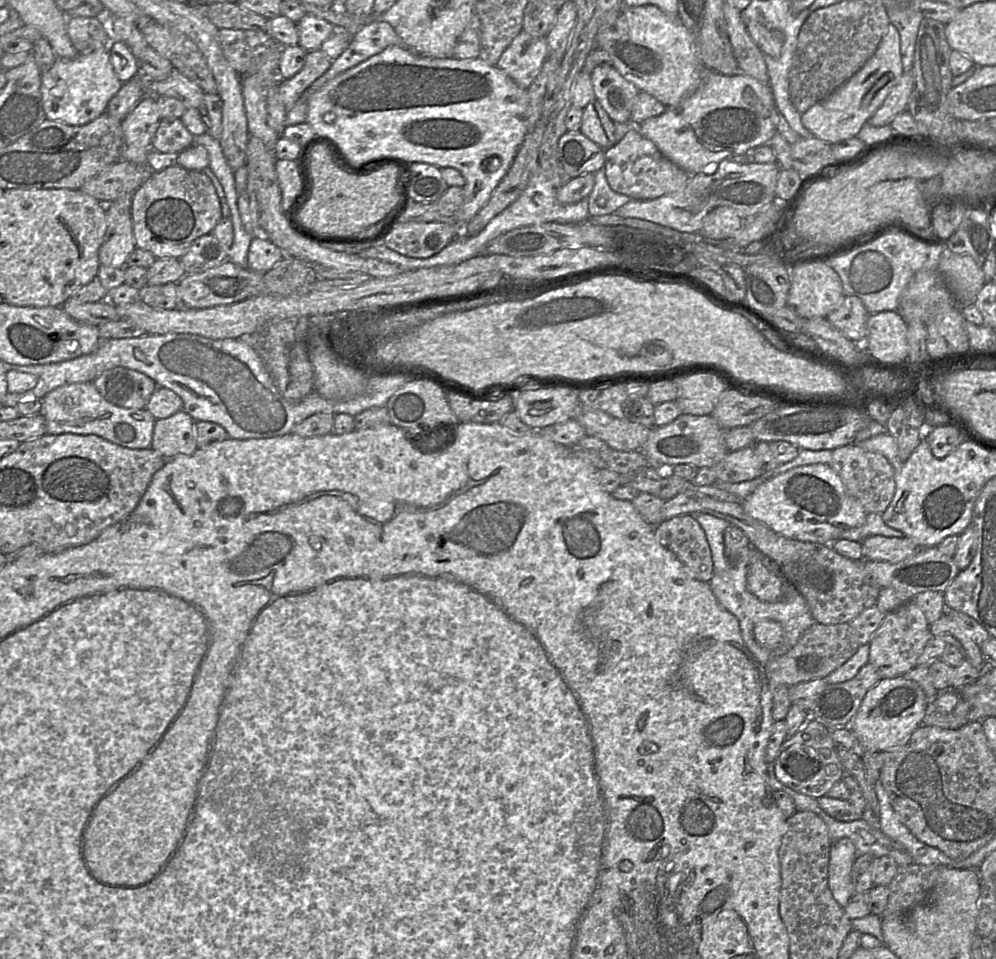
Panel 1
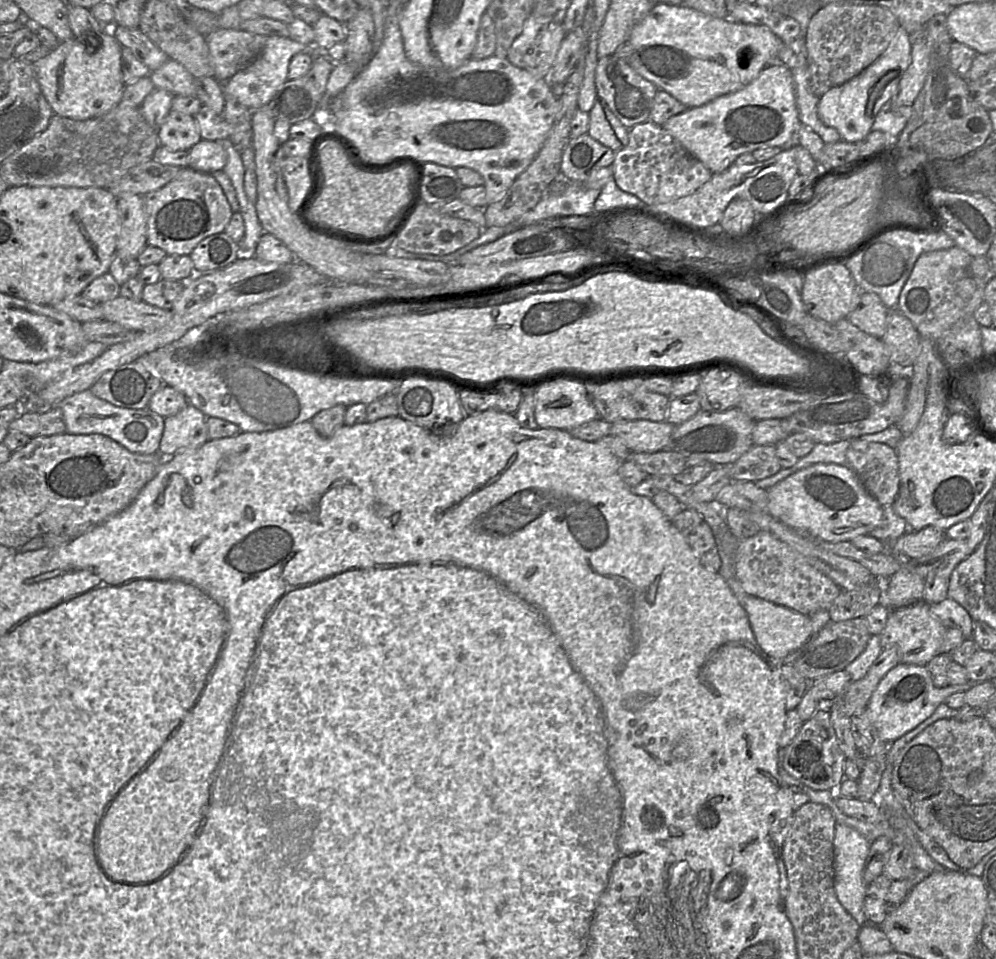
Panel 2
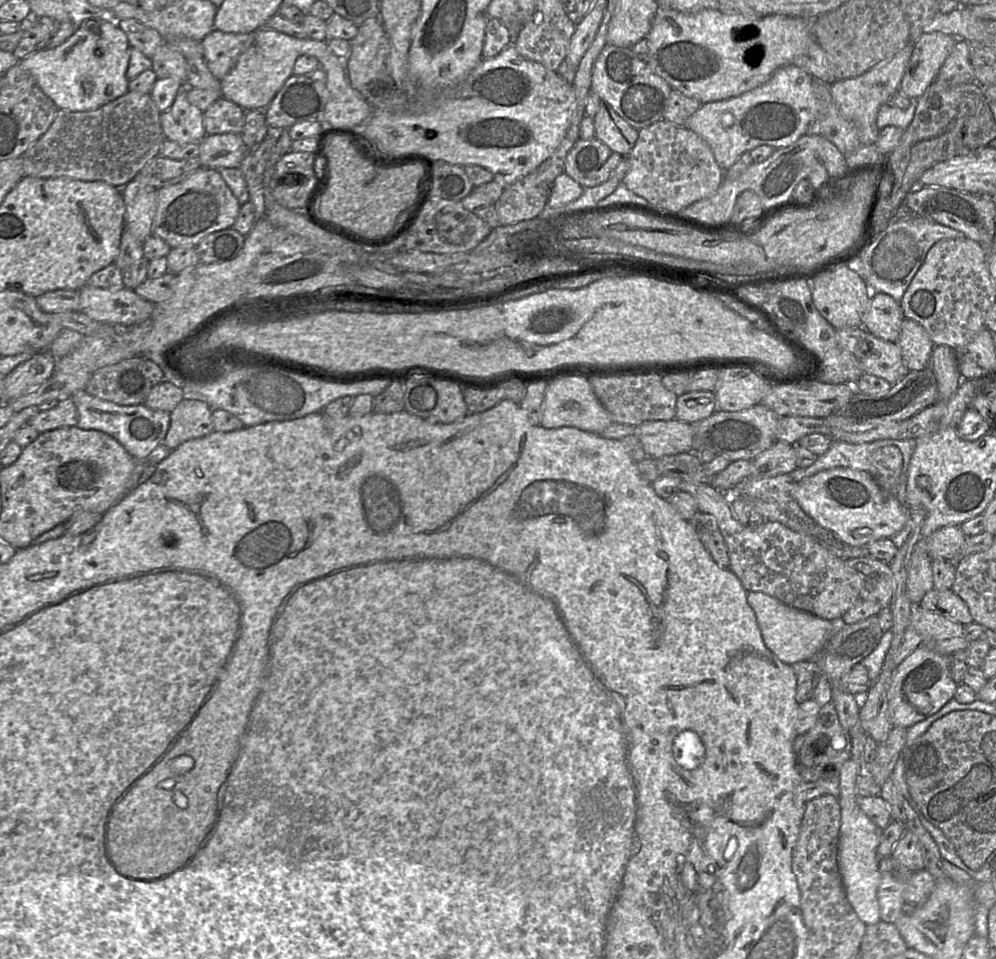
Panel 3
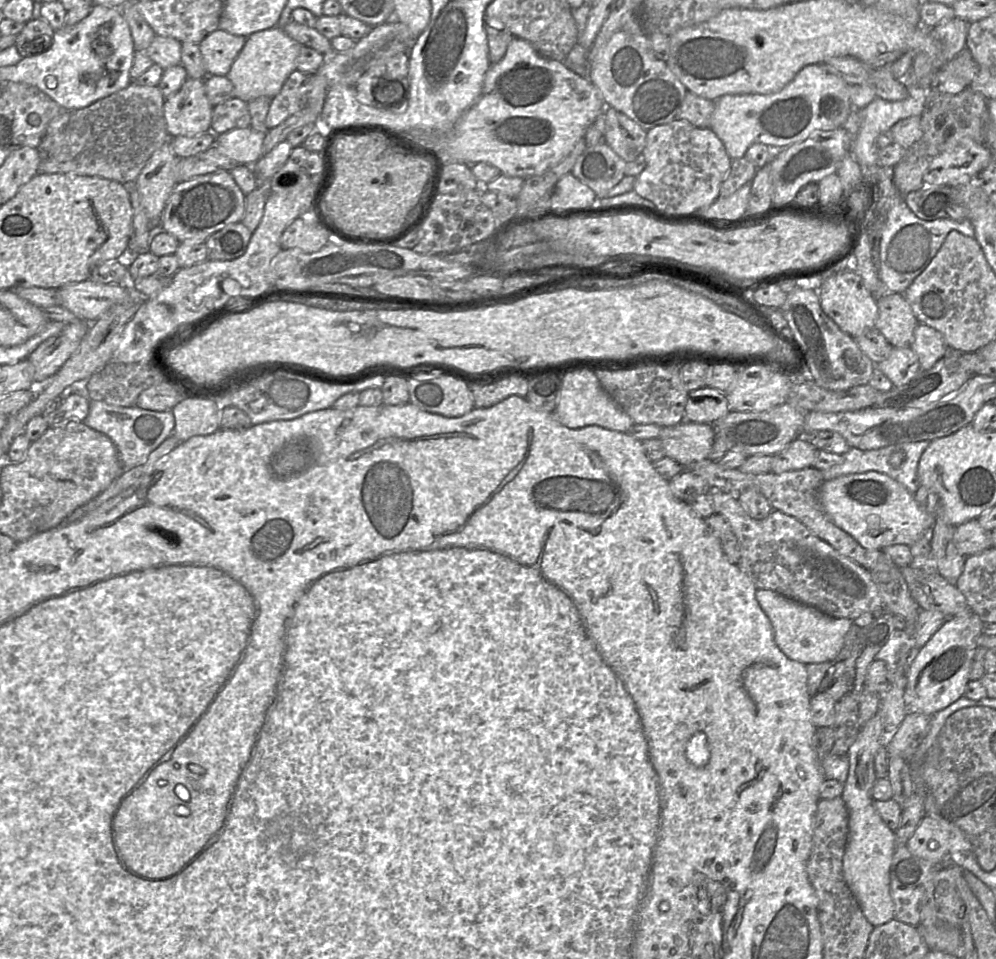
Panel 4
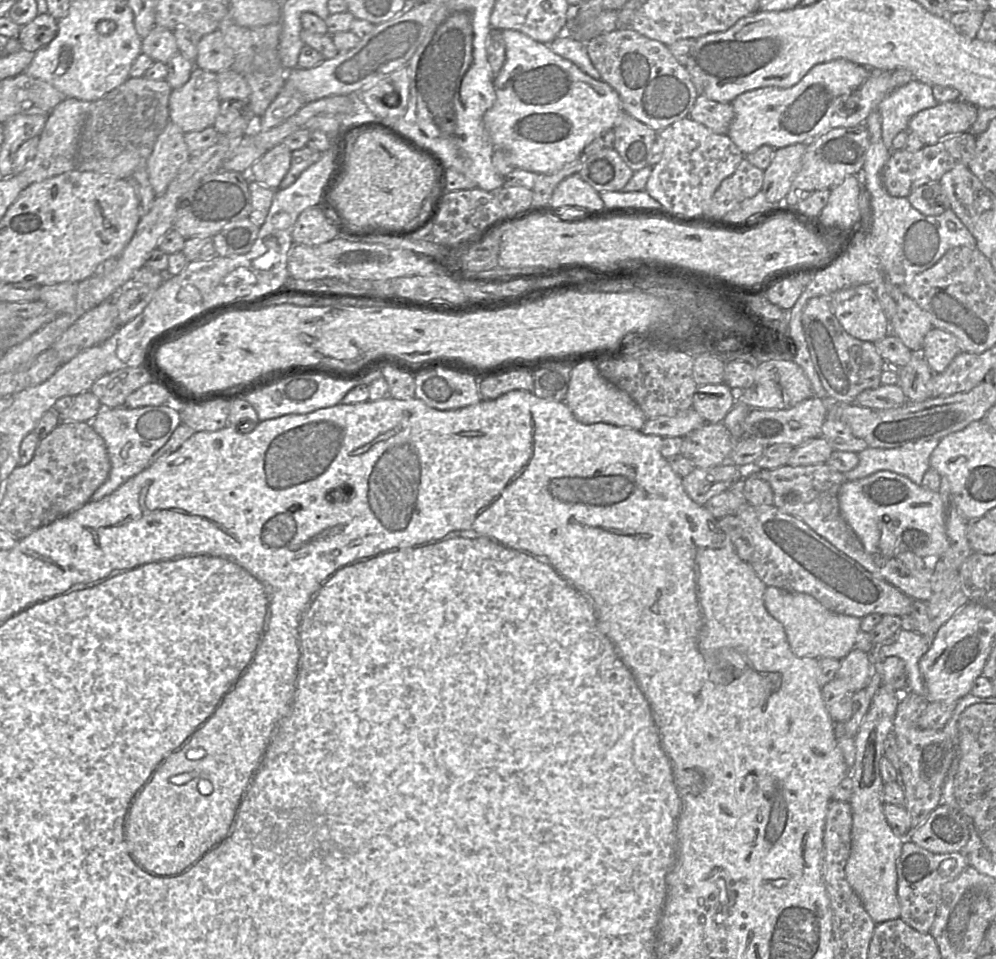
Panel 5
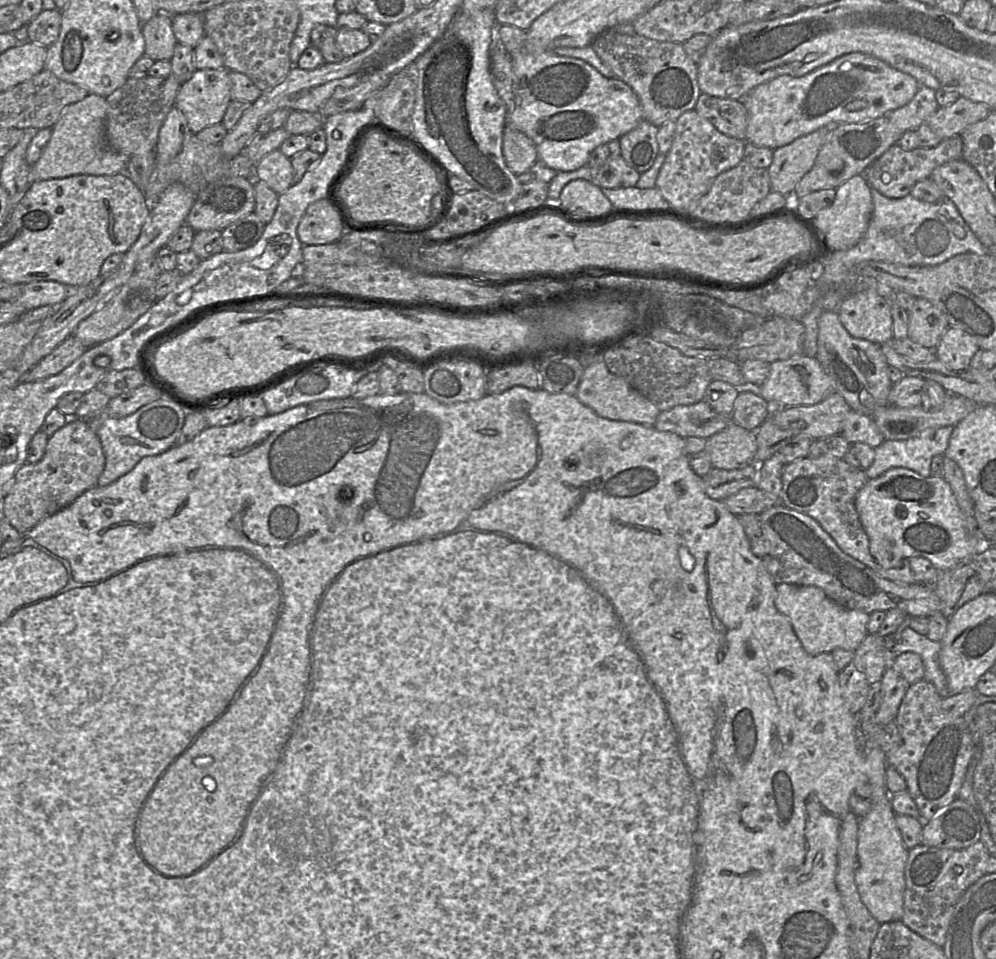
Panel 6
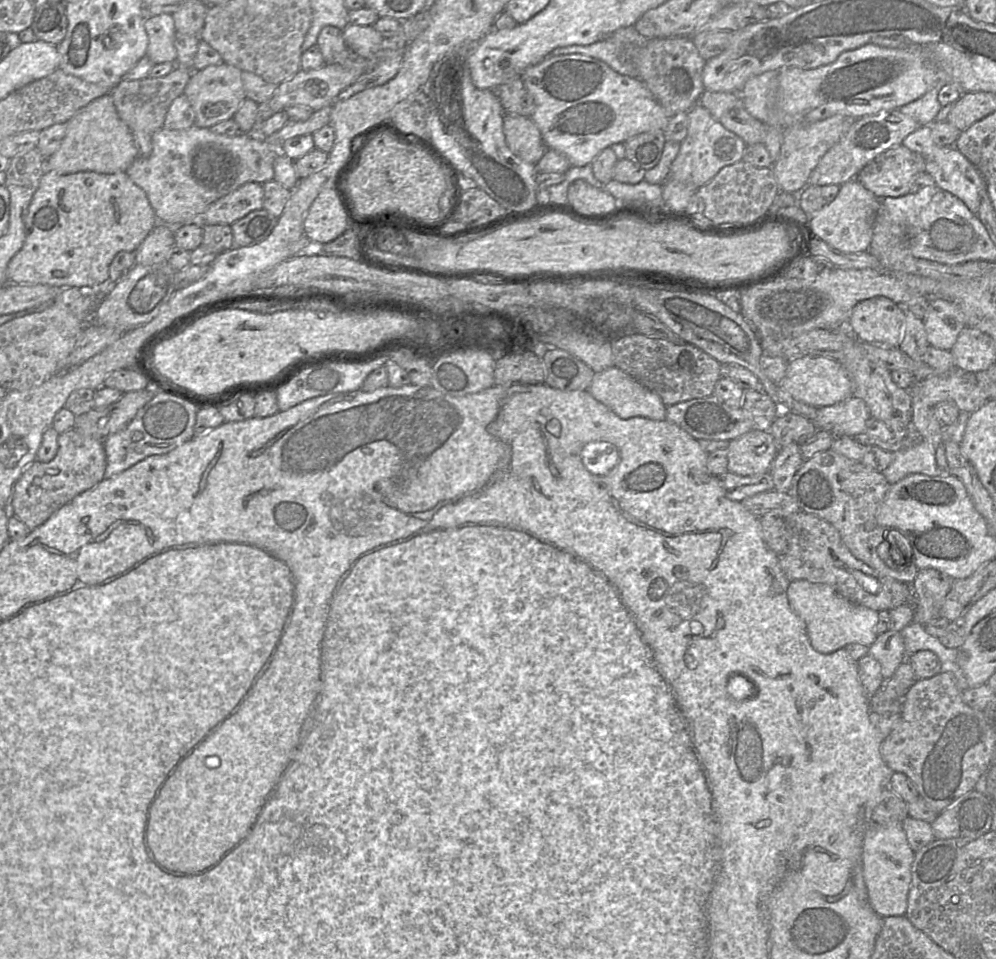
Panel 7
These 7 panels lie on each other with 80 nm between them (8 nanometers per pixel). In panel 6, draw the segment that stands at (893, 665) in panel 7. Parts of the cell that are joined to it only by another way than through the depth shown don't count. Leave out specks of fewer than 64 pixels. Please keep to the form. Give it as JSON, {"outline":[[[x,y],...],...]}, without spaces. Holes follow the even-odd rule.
{"outline":[[[868,634],[855,650],[852,661],[845,668],[853,666],[856,671],[864,674],[870,685],[877,684],[885,671],[892,669],[896,657],[886,647],[884,637]]]}

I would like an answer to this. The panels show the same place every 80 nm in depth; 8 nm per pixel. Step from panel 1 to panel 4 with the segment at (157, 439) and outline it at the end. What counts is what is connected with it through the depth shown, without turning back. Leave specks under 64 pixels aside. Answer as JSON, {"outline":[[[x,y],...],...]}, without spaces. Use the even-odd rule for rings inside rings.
{"outline":[[[184,397],[172,409],[175,418],[173,435],[184,442],[196,435],[209,435],[221,428],[221,403]]]}

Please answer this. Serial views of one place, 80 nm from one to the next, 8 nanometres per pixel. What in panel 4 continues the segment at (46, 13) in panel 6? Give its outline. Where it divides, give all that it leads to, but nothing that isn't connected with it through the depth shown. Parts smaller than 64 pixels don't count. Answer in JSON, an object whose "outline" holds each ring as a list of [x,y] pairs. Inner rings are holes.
{"outline":[[[42,18],[26,22],[17,35],[16,48],[22,58],[45,51],[53,40],[55,30]]]}

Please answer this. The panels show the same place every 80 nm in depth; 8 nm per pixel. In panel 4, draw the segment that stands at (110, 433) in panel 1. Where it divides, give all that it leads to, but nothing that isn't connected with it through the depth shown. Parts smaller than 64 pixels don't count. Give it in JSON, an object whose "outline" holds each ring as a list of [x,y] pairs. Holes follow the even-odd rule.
{"outline":[[[90,400],[89,413],[83,423],[105,434],[113,441],[123,470],[129,470],[143,465],[150,453],[173,434],[175,418],[171,410],[153,411],[137,406],[122,407]]]}

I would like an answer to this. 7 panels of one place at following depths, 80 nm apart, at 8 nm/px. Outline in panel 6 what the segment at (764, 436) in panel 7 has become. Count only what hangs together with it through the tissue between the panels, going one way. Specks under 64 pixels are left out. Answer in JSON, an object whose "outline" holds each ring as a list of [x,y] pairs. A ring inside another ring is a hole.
{"outline":[[[729,423],[722,431],[706,439],[705,449],[714,468],[739,469],[754,463],[757,451],[756,432]]]}

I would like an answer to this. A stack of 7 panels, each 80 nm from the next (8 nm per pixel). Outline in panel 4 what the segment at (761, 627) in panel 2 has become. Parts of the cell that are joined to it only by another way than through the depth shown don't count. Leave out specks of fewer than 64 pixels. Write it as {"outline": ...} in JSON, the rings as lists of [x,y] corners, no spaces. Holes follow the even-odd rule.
{"outline":[[[757,590],[755,597],[771,622],[776,645],[789,659],[805,665],[835,661],[844,646],[845,636],[852,627],[853,620],[828,616],[812,606],[802,604],[772,590]]]}

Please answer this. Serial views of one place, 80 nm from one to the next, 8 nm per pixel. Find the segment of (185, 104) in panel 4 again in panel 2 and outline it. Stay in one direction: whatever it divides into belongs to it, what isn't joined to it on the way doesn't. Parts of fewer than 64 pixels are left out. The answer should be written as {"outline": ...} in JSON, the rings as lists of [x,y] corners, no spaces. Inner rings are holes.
{"outline":[[[170,110],[158,128],[158,139],[171,151],[188,151],[201,136],[193,116]]]}

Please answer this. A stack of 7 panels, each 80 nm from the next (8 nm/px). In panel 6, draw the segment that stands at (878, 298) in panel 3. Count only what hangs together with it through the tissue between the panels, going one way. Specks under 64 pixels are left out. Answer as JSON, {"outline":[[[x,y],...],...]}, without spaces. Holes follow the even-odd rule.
{"outline":[[[916,298],[908,313],[908,338],[921,346],[935,348],[949,329],[943,312],[927,299]]]}

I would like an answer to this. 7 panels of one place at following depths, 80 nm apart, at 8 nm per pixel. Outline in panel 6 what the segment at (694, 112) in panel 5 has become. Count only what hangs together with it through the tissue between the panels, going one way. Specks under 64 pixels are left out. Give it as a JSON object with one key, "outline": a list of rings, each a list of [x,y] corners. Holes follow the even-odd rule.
{"outline":[[[701,93],[694,110],[710,121],[721,133],[746,142],[748,113],[742,100]]]}

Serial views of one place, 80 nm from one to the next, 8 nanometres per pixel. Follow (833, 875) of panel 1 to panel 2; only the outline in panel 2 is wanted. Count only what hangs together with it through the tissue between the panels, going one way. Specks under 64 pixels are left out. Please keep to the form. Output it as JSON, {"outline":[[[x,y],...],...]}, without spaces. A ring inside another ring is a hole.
{"outline":[[[837,824],[834,837],[834,889],[842,906],[856,919],[861,926],[868,922],[864,914],[864,900],[867,884],[863,880],[866,859],[871,843],[855,829]]]}

